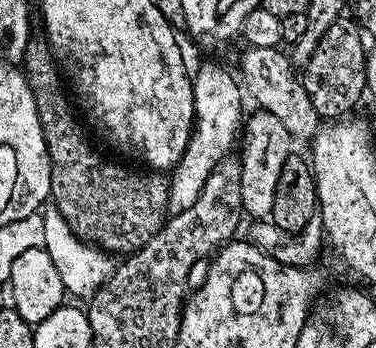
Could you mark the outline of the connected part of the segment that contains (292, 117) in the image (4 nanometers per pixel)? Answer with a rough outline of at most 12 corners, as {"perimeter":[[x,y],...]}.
{"perimeter":[[248,46],[243,89],[297,143],[322,125],[283,49]]}

